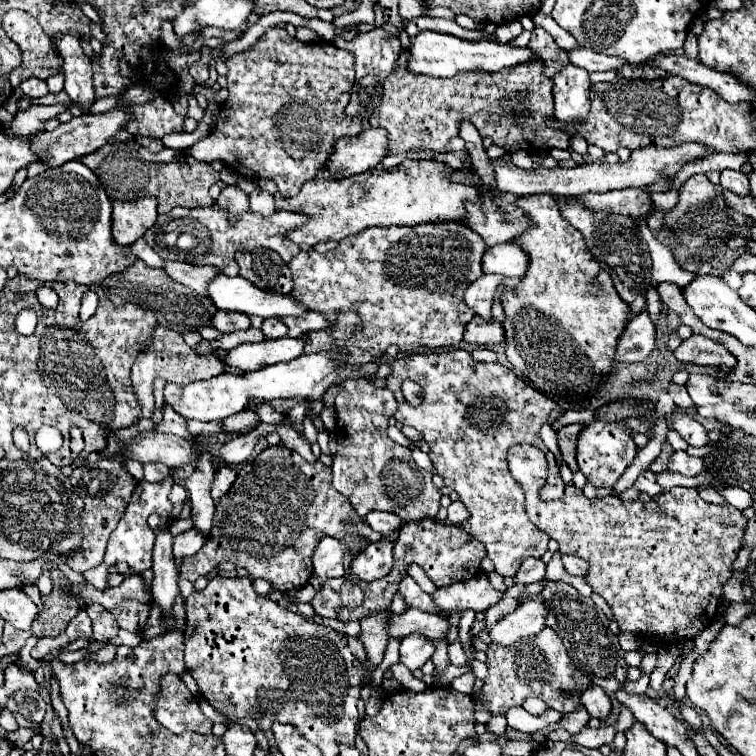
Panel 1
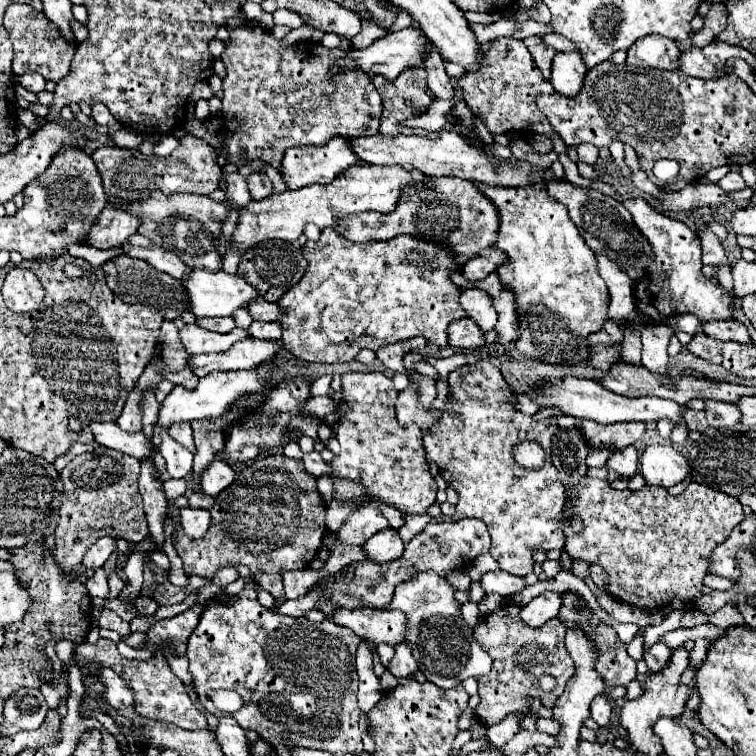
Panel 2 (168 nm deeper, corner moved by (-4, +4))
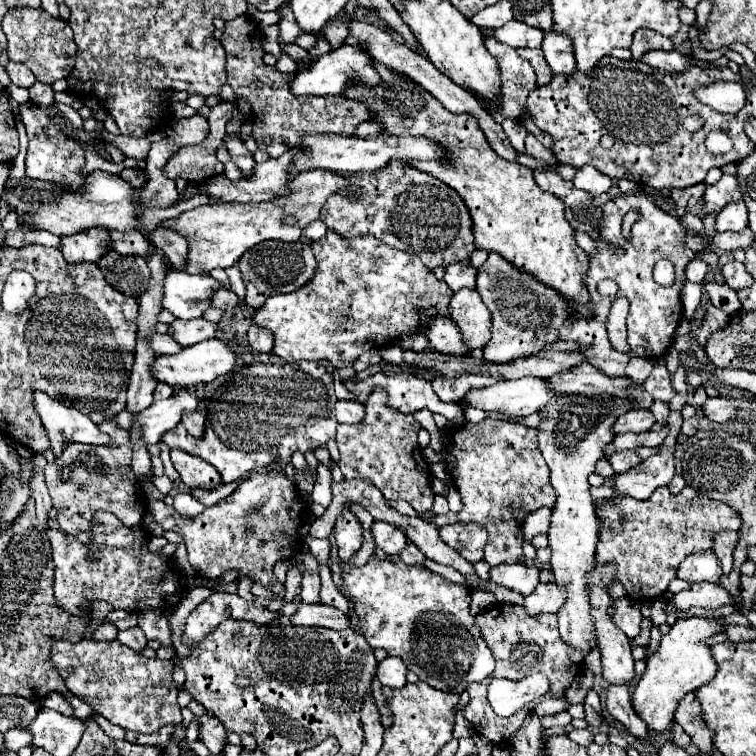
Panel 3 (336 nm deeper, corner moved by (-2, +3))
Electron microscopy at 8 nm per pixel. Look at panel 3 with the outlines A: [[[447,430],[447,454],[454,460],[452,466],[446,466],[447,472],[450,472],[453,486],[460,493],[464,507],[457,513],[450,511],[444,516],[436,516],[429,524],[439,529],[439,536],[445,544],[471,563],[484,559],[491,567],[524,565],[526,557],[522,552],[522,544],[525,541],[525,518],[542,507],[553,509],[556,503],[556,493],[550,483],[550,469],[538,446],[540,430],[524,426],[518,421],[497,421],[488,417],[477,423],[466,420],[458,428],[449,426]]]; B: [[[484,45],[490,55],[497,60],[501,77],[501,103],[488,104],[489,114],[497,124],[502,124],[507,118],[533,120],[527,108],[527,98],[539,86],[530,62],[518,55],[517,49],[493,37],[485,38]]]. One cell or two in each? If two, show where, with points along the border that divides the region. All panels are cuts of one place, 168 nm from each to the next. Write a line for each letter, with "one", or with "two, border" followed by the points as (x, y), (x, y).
A: two, border (439, 529), (455, 521), (479, 523), (487, 534), (483, 558)
B: one

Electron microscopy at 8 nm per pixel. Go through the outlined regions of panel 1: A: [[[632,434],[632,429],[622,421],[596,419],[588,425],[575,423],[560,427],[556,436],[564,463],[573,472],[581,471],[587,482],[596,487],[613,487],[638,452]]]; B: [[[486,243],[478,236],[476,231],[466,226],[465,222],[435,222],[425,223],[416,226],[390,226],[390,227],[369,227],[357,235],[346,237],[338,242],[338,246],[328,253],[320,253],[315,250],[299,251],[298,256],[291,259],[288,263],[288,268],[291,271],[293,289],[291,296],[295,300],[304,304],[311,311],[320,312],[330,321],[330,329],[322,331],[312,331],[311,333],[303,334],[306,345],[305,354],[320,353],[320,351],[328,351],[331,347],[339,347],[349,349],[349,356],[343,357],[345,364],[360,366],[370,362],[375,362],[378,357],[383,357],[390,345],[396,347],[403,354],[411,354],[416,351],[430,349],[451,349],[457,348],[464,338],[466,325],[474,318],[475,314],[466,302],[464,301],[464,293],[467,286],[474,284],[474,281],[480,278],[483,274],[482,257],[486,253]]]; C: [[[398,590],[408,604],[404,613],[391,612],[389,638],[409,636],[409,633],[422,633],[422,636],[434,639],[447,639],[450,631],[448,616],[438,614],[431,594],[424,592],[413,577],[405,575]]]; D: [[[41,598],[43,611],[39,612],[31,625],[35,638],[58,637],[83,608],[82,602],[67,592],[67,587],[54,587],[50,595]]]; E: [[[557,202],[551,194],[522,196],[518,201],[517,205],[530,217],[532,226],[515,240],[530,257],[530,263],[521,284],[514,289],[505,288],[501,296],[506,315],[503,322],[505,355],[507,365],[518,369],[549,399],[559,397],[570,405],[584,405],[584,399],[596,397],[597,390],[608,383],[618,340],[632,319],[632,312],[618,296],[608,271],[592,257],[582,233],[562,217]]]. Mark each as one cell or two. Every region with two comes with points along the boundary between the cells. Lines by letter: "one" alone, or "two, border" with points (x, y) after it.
A: two, border (584, 425), (577, 435), (575, 446), (575, 460), (578, 469)
B: one
C: two, border (408, 608), (420, 608), (437, 614)
D: one
E: one

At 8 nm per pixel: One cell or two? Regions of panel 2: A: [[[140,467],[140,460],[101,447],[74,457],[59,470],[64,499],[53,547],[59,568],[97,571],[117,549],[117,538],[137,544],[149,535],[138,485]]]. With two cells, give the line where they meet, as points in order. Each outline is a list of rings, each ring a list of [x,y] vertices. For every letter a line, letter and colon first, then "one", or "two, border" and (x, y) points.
A: two, border (115, 539), (108, 535), (100, 536), (85, 551), (80, 563), (82, 568)

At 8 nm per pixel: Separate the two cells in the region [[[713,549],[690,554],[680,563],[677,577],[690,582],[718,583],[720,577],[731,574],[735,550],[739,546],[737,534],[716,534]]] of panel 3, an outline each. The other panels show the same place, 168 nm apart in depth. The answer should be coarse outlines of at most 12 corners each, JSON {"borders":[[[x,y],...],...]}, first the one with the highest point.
{"borders":[[[716,534],[713,551],[723,575],[734,568],[737,534]],[[713,549],[690,554],[677,577],[718,583],[721,562]]]}

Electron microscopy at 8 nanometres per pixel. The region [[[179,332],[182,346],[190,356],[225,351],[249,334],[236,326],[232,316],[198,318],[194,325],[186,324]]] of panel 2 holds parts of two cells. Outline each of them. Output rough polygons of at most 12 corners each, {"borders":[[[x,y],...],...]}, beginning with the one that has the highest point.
{"borders":[[[204,317],[196,325],[212,333],[230,333],[236,323],[229,317]],[[196,324],[179,332],[190,356],[225,351],[245,339],[238,326],[230,333],[212,333]]]}

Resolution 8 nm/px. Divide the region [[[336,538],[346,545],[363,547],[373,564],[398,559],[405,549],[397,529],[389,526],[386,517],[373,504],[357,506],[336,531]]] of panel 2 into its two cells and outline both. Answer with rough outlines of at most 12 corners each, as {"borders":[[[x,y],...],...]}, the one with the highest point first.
{"borders":[[[373,504],[347,516],[336,538],[363,547],[374,533],[389,527]],[[397,529],[374,533],[363,550],[373,564],[398,559],[405,549]]]}

